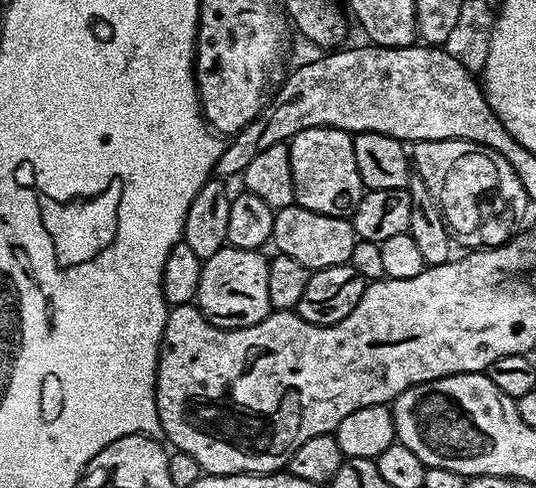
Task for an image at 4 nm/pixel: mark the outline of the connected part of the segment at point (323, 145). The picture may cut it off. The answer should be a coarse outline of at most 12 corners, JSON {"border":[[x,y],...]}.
{"border":[[353,133],[288,144],[296,203],[351,217],[365,194]]}

